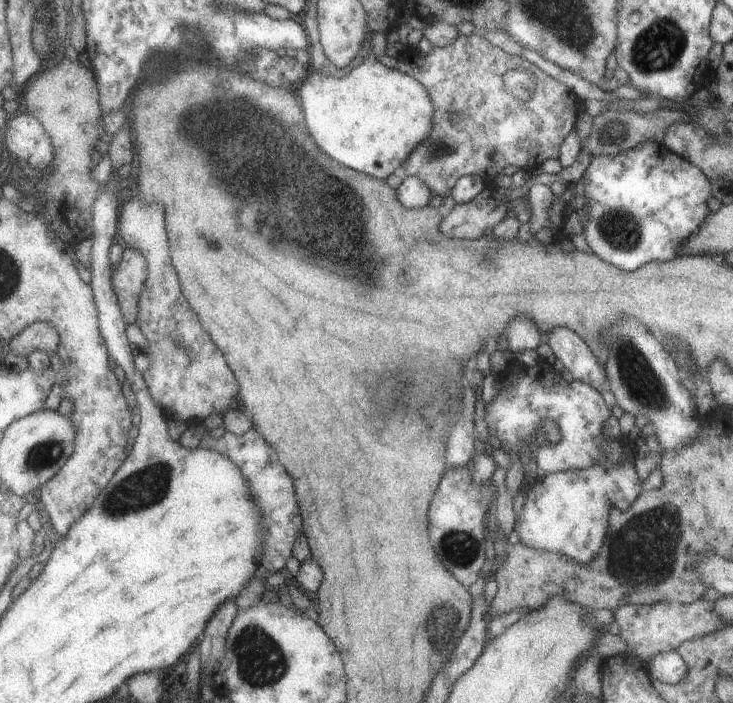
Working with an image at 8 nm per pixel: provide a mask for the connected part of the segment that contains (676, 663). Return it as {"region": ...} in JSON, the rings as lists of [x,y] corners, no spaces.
{"region":[[[676,651],[655,654],[644,665],[651,678],[669,685],[683,682],[683,678],[687,674],[687,666]]]}

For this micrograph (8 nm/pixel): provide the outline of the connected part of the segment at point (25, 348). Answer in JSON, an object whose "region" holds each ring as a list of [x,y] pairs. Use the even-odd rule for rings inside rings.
{"region":[[[38,321],[31,324],[22,334],[13,338],[9,344],[9,350],[15,355],[22,357],[31,356],[34,350],[42,351],[46,354],[57,352],[61,344],[61,334],[59,330],[46,321]]]}

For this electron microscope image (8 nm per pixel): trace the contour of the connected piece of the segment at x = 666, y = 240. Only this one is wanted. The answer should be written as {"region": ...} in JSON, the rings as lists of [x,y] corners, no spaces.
{"region":[[[651,140],[639,142],[615,156],[592,156],[582,178],[583,190],[589,198],[582,238],[595,257],[623,271],[636,270],[655,260],[666,262],[676,258],[681,242],[699,230],[710,214],[707,200],[712,197],[711,186],[703,172],[664,145]]]}

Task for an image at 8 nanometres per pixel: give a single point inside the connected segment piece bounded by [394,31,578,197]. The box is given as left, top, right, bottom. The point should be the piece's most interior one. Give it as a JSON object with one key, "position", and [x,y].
{"position":[478,129]}

